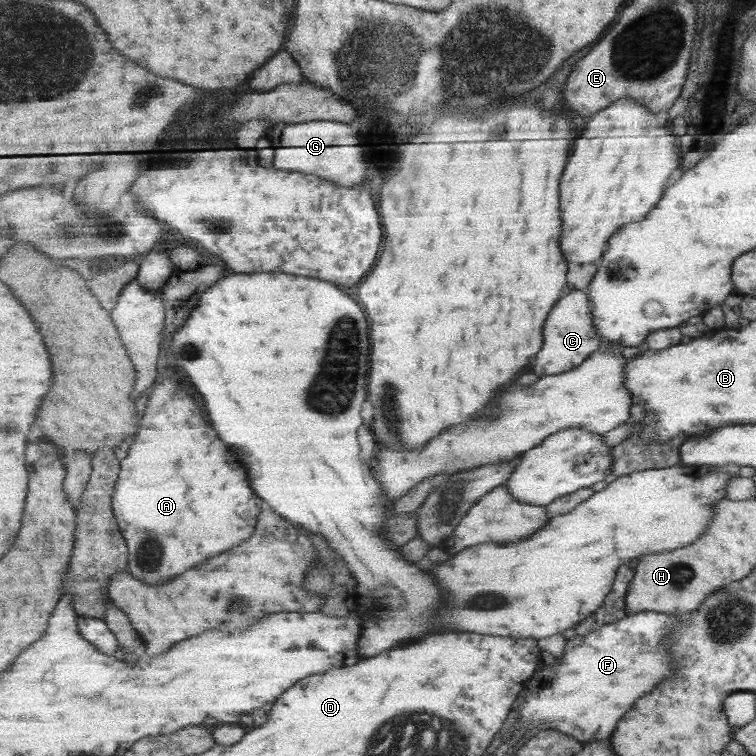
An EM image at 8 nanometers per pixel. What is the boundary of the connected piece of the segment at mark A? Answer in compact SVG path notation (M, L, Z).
M204 266L203 268L198 268L197 270L191 270L189 272L176 270L170 276L170 279L167 281L166 285L162 290L160 290L160 294L162 295L162 299L164 305L166 306L166 342L165 346L167 346L166 358L167 359L167 372L164 373L161 380L163 382L157 383L155 386L155 392L151 394L151 398L149 398L149 406L147 406L147 412L145 412L145 418L143 418L143 422L141 422L141 430L139 430L139 436L137 436L137 440L135 440L135 444L133 444L133 448L131 448L131 452L129 452L129 456L124 458L122 461L122 471L120 472L118 478L118 486L113 498L114 501L114 513L116 519L118 520L118 524L123 526L122 533L127 539L128 548L130 550L130 562L128 563L128 570L133 576L136 576L139 580L146 582L147 584L165 584L166 582L170 582L176 576L183 574L183 572L187 572L189 568L195 568L195 566L201 566L205 560L209 560L209 558L213 558L213 556L219 556L219 554L225 554L227 550L231 550L231 548L235 548L235 546L239 546L239 542L243 542L243 540L247 540L247 538L251 538L254 535L256 526L258 526L258 516L261 514L261 508L263 508L263 500L259 498L255 492L253 492L254 488L249 486L249 474L247 474L247 470L245 470L245 466L243 466L243 462L237 458L237 454L233 452L233 450L229 450L227 448L227 444L217 436L217 432L209 426L207 420L205 420L205 416L203 416L203 410L199 408L199 404L195 402L195 398L193 398L192 394L188 394L183 390L186 386L179 383L179 373L178 369L173 370L173 360L172 354L172 336L179 332L179 329L187 322L189 315L193 312L193 309L199 304L202 294L207 292L221 276L223 276L223 272L225 272L225 268L221 268L221 266Z

